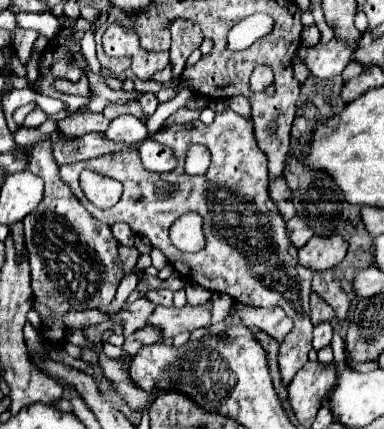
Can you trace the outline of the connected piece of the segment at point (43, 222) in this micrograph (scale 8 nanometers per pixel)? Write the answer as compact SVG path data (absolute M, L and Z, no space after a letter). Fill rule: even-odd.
M51 138L27 146L25 156L27 168L45 182L45 196L37 206L37 214L23 218L25 246L31 262L31 288L35 302L51 310L51 316L41 320L43 340L53 348L63 348L67 342L63 316L77 310L109 306L123 278L123 268L111 228L89 216L89 212L85 212L81 202L57 174Z

